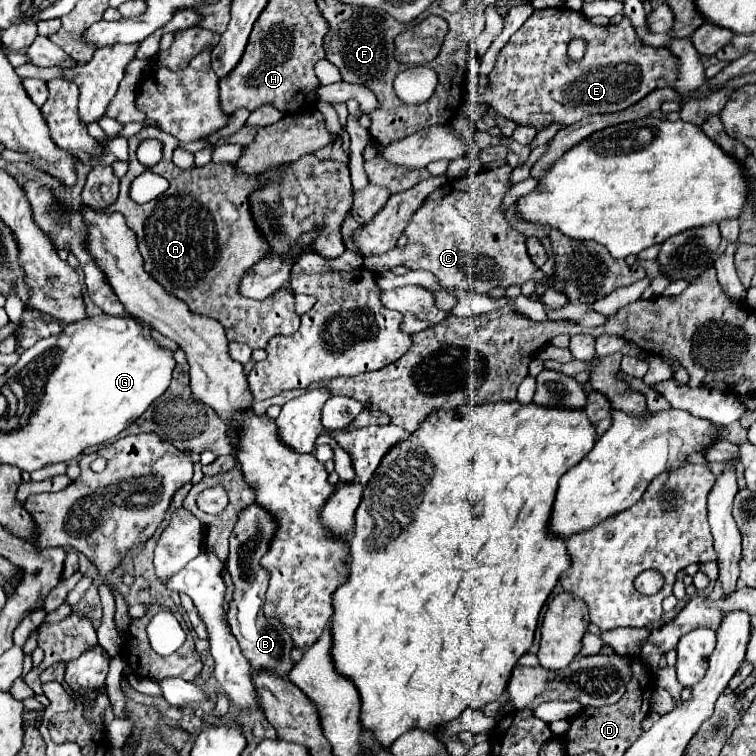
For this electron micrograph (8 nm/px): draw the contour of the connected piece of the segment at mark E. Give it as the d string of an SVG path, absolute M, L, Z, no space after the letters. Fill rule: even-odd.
M555 7L535 11L521 29L511 35L489 73L491 85L483 91L483 101L489 103L497 115L541 131L551 123L567 127L587 115L627 109L653 89L673 85L677 75L677 57L665 47L643 45L627 17L617 25L597 27L589 23L583 13ZM573 37L587 41L585 57L579 63L567 55L567 43Z

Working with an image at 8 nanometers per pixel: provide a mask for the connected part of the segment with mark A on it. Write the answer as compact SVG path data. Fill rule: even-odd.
M153 127L141 129L141 133L129 137L129 171L121 179L121 191L119 199L111 207L111 211L119 211L125 215L127 225L137 233L139 245L141 245L141 255L145 257L145 265L149 273L175 297L183 299L193 313L199 313L203 317L211 317L219 321L225 327L227 339L245 343L251 349L263 349L273 335L289 335L299 329L299 317L293 311L293 291L291 289L279 289L275 295L257 301L243 297L239 293L241 279L245 273L261 259L271 255L271 245L267 245L265 235L257 229L251 209L249 209L249 195L257 189L261 189L267 179L277 179L279 173L283 173L283 167L269 167L267 171L259 175L245 175L241 169L237 169L231 163L207 163L205 167L193 167L189 171L183 171L173 165L171 161L171 151L173 151L173 137L169 133L163 133ZM143 139L159 139L163 143L163 159L151 167L153 173L163 175L169 181L169 191L157 197L155 201L149 201L145 205L135 205L135 201L129 197L129 181L133 181L137 175L145 171L145 167L137 161L135 149Z

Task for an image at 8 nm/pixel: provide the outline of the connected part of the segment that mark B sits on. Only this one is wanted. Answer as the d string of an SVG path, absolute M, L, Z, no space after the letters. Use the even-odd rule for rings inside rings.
M251 503L237 513L237 523L235 523L231 537L229 537L229 559L227 559L227 569L229 569L229 573L233 577L233 585L235 585L233 605L229 607L229 623L231 623L231 631L233 631L235 639L239 641L241 653L247 657L247 661L251 663L251 667L255 671L269 671L269 673L275 673L277 677L287 677L291 673L291 669L295 667L295 663L291 659L293 639L285 631L285 627L281 625L281 621L277 617L265 617L265 613L261 611L263 603L265 603L265 589L269 583L269 573L263 569L263 565L259 561L269 551L269 545L271 545L275 533L277 533L277 519L263 505Z

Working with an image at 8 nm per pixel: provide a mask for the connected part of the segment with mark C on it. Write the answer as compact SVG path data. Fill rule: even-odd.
M503 165L447 181L441 189L433 191L411 217L405 229L407 245L403 249L391 249L385 257L369 257L369 267L379 273L395 265L425 269L431 271L445 289L471 289L477 293L489 293L493 287L523 285L527 279L541 281L543 273L533 265L527 253L525 235L509 225L501 207L513 187L509 179L511 167Z

